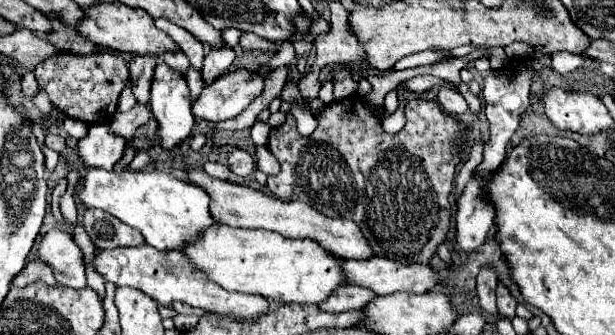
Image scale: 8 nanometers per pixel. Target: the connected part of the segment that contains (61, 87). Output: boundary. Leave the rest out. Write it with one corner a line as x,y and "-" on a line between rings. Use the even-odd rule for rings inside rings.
95,53
89,57
81,55
63,55
43,61
35,69
39,89
45,91
53,107
65,117
83,121
83,123
111,123
117,111
117,101
121,91
129,83
129,69
121,55
115,53

